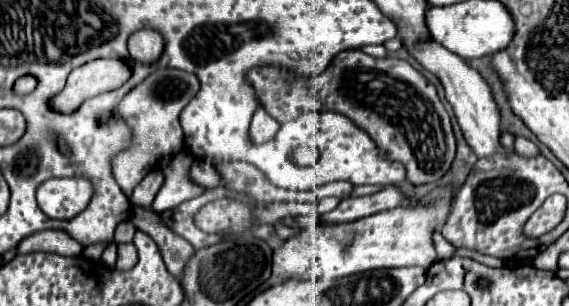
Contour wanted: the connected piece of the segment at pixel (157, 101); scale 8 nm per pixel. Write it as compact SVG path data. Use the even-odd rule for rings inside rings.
M161 67L153 71L147 79L135 85L117 105L115 113L125 121L131 129L131 145L119 151L111 159L111 167L115 180L128 197L132 195L138 183L153 169L157 153L175 155L175 151L183 149L183 131L179 125L181 109L195 97L197 93L197 77L171 67ZM147 131L155 133L147 133Z

